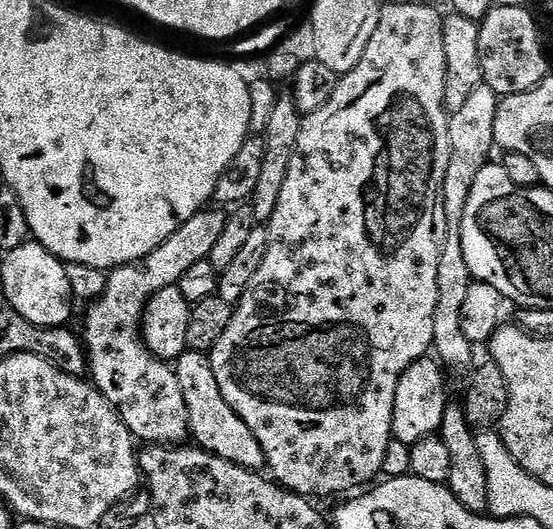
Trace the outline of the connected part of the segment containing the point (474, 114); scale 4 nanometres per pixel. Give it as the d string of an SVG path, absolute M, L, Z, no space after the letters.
M482 83L475 91L471 91L467 103L463 103L463 107L459 107L459 111L449 118L449 166L443 190L445 236L439 259L439 271L442 275L448 274L452 265L459 271L467 270L467 259L463 259L463 243L461 242L463 211L479 171L490 160L489 152L495 149L493 128L498 104L497 93Z

